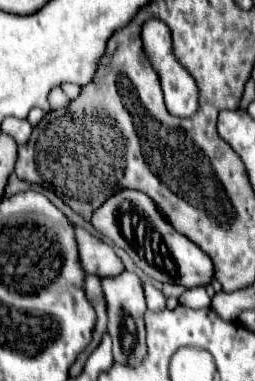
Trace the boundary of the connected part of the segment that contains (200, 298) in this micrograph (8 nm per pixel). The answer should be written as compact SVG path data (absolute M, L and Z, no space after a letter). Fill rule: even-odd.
M188 288L180 296L180 304L188 306L188 308L208 308L210 306L210 298L208 298L204 288Z

